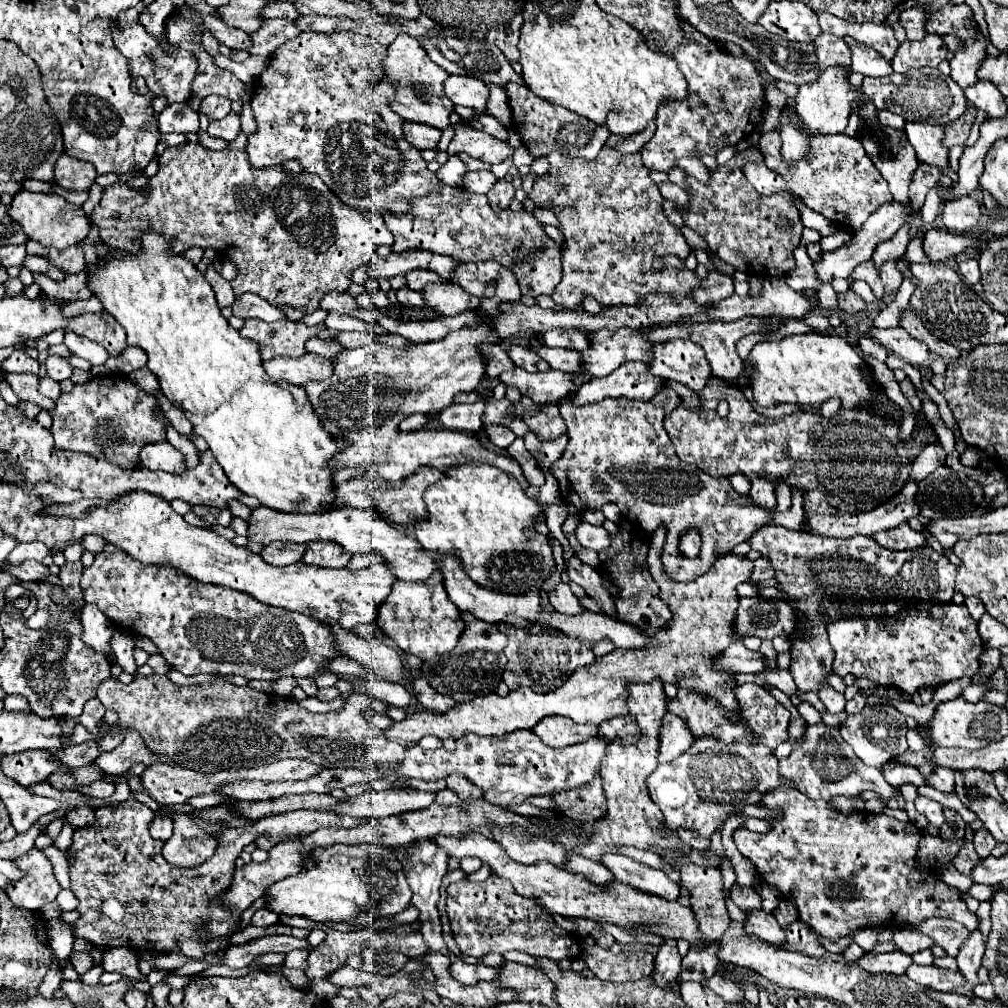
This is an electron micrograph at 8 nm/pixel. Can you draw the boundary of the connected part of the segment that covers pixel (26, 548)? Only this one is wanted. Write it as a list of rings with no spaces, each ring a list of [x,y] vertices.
[[[35,541],[35,543],[19,543],[13,551],[11,551],[11,555],[7,557],[7,561],[9,563],[19,563],[19,561],[23,561],[23,559],[37,559],[37,561],[43,561],[47,555],[51,553],[51,549],[47,549],[43,543],[39,543],[39,541]]]

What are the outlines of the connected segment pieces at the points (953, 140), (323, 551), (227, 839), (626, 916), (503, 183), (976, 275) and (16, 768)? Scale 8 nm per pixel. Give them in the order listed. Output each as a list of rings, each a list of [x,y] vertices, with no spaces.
[[[967,107],[967,111],[957,121],[953,121],[945,127],[945,145],[947,147],[953,147],[953,145],[965,147],[973,123],[975,123],[975,107]]]
[[[309,541],[305,545],[307,545],[307,553],[303,553],[301,557],[301,563],[305,565],[339,569],[339,567],[345,567],[351,557],[349,553],[343,551],[341,545],[333,541]]]
[[[131,797],[131,799],[123,801],[119,807],[99,807],[95,813],[97,813],[95,825],[73,833],[71,851],[75,855],[75,865],[69,869],[69,873],[71,873],[71,891],[79,899],[77,911],[81,913],[81,919],[75,921],[73,937],[75,939],[83,937],[101,949],[131,947],[131,949],[141,949],[141,951],[153,949],[153,951],[163,951],[163,953],[177,951],[175,937],[181,933],[195,935],[197,925],[201,925],[203,921],[209,921],[209,929],[213,931],[215,937],[227,935],[237,929],[237,923],[241,921],[241,917],[235,917],[229,911],[225,911],[215,901],[215,897],[221,895],[231,885],[231,877],[235,871],[235,859],[243,853],[243,847],[253,843],[257,837],[265,835],[269,839],[287,839],[287,837],[297,837],[303,833],[313,833],[323,827],[347,827],[349,829],[349,827],[361,825],[361,821],[369,821],[369,819],[355,819],[349,815],[335,815],[335,813],[325,813],[325,811],[301,809],[295,813],[285,813],[279,817],[261,819],[251,827],[237,827],[237,829],[227,827],[217,837],[219,849],[215,851],[215,855],[209,861],[205,861],[203,865],[191,867],[191,869],[183,869],[183,867],[173,867],[163,859],[163,855],[161,855],[163,841],[155,841],[149,835],[149,823],[153,821],[153,811],[149,807],[145,807],[143,803],[139,803],[137,799]]]
[[[475,833],[471,837],[445,837],[439,835],[433,839],[435,845],[447,851],[451,859],[461,861],[463,857],[477,857],[485,865],[489,865],[491,873],[503,879],[509,879],[515,891],[527,899],[537,899],[541,901],[547,909],[553,913],[559,913],[563,917],[587,917],[587,919],[597,919],[603,923],[615,923],[615,925],[647,925],[653,933],[661,937],[673,937],[673,939],[687,939],[691,945],[697,941],[697,921],[695,915],[689,907],[683,907],[677,901],[665,901],[657,895],[633,889],[629,885],[623,885],[619,881],[607,885],[607,887],[597,887],[589,883],[583,875],[575,873],[565,873],[557,869],[555,865],[547,861],[539,861],[535,865],[521,865],[513,861],[499,843],[487,839],[481,833]]]
[[[497,179],[497,183],[493,185],[491,193],[487,193],[489,203],[491,203],[491,207],[495,207],[495,209],[505,209],[505,207],[509,207],[513,195],[515,195],[515,187],[513,187],[507,179]]]
[[[975,259],[963,261],[959,263],[959,273],[963,275],[963,279],[967,279],[969,283],[979,283],[981,281],[981,273],[979,273],[979,263]]]
[[[27,751],[13,753],[11,757],[3,755],[3,773],[17,781],[19,785],[31,785],[39,781],[47,781],[49,773],[65,767],[51,759],[49,751]]]

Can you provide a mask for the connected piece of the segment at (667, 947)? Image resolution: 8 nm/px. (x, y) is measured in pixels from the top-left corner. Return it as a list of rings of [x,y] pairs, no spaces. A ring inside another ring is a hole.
[[[665,941],[657,953],[655,959],[655,981],[661,987],[667,987],[671,981],[677,979],[679,971],[681,971],[681,955],[677,951],[677,941]]]

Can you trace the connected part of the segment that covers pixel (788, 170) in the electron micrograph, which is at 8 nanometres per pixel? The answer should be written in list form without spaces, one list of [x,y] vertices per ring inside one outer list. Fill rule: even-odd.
[[[779,127],[761,135],[759,151],[765,157],[765,165],[783,175],[789,189],[797,193],[807,203],[807,207],[829,219],[831,225],[837,229],[843,227],[855,233],[863,227],[867,217],[875,213],[875,209],[879,209],[883,203],[893,201],[887,181],[881,177],[877,167],[867,157],[861,141],[855,137],[847,137],[843,133],[815,137],[809,155],[795,165],[783,163],[779,147],[781,147]]]

